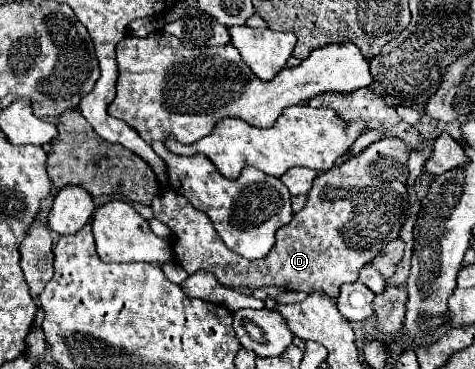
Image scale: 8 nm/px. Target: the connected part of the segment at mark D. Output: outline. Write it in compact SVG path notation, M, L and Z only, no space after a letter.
M382 138L370 144L364 152L350 158L348 162L334 166L332 170L320 174L310 192L304 208L296 212L290 224L282 226L276 234L274 248L266 258L260 260L246 260L234 254L214 230L210 218L196 210L182 194L166 190L158 198L152 200L150 208L154 218L164 222L174 236L172 252L174 260L188 272L194 274L198 270L210 270L222 286L230 288L282 288L282 290L306 292L306 294L326 294L330 298L338 296L338 288L346 282L356 282L358 270L368 264L374 256L378 256L390 240L398 238L398 230L406 220L408 212L408 192L406 192L406 178L408 178L408 146L398 138Z

